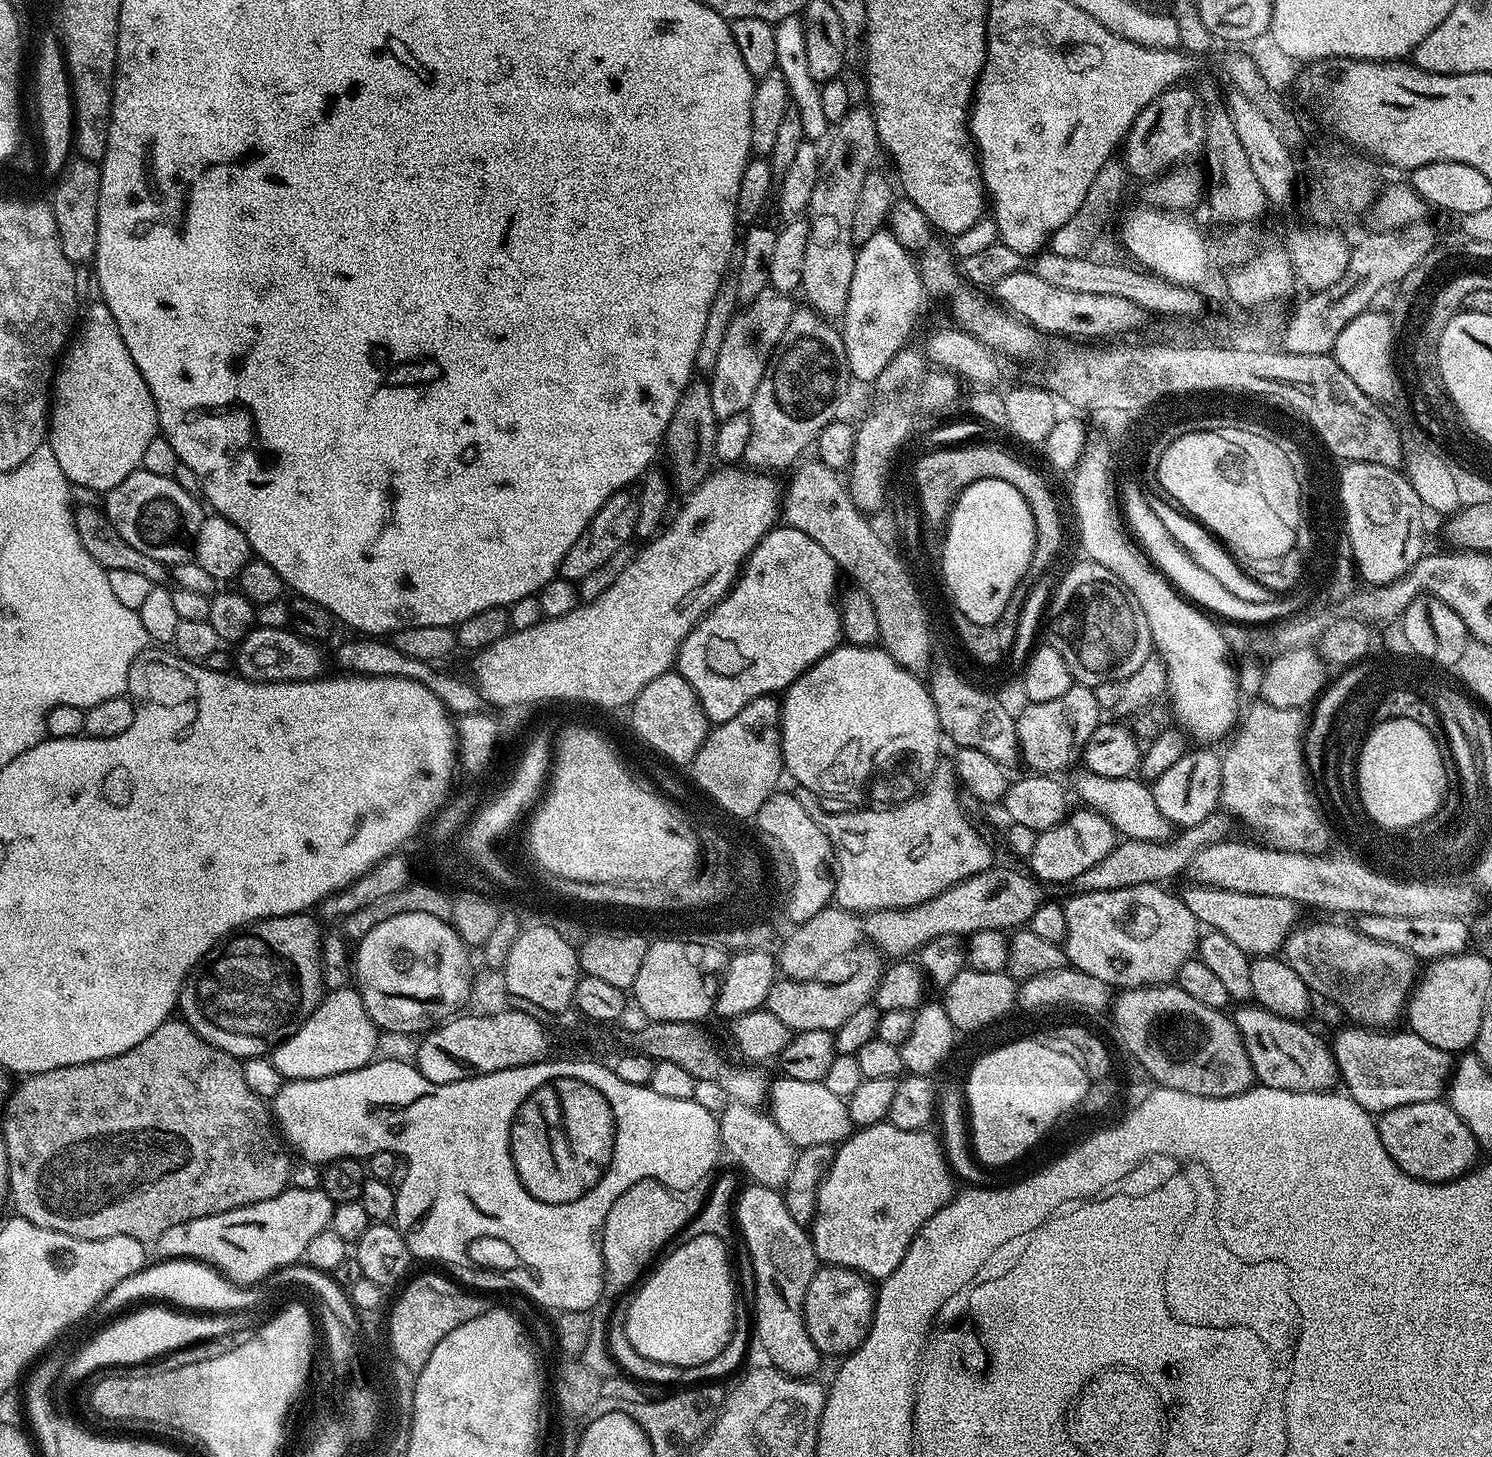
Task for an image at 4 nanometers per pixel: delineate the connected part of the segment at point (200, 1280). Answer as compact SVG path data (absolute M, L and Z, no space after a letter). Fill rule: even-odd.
M160 1260L160 1263L147 1265L123 1279L106 1294L99 1307L99 1313L112 1314L126 1304L140 1298L156 1298L158 1302L174 1305L182 1310L193 1310L204 1314L229 1313L237 1309L237 1285L210 1264L198 1260Z

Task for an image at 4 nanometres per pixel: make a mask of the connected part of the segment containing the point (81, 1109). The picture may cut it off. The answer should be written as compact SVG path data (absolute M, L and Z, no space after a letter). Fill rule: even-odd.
M183 1019L164 1020L158 1030L142 1038L138 1046L130 1046L126 1054L114 1054L114 1058L102 1058L78 1066L33 1072L21 1080L24 1081L13 1090L4 1108L2 1139L6 1142L8 1159L8 1191L11 1207L16 1207L15 1215L19 1219L34 1222L34 1226L39 1228L49 1228L83 1240L125 1236L141 1242L155 1242L162 1234L166 1234L166 1230L170 1230L170 1226L178 1226L178 1222L190 1222L194 1218L229 1212L231 1208L266 1202L289 1187L288 1179L293 1166L293 1161L288 1160L289 1149L282 1143L274 1127L274 1116L269 1105L254 1094L250 1086L246 1086L243 1063L203 1040Z

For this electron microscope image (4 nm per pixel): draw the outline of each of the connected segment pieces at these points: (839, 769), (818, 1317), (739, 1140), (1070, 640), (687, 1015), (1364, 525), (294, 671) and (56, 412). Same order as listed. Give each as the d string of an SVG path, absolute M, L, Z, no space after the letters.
M845 643L826 653L819 662L805 670L782 696L780 749L787 775L792 775L799 787L810 790L817 797L856 800L860 796L860 787L864 788L873 779L877 771L876 760L884 760L895 752L913 752L920 759L925 773L935 772L942 756L942 733L932 696L925 681L916 676L919 675L904 668L880 646Z
M820 1266L817 1267L804 1299L806 1330L814 1346L824 1356L843 1357L854 1351L866 1338L875 1309L876 1292L869 1277L852 1268Z
M730 1102L718 1114L718 1123L723 1151L742 1171L748 1172L747 1179L767 1188L783 1189L796 1161L797 1149L778 1130L769 1113L750 1104Z
M1091 562L1076 564L1068 573L1059 577L1055 585L1056 597L1048 608L1048 636L1046 643L1066 662L1073 681L1084 684L1087 688L1095 690L1102 682L1122 682L1142 666L1149 656L1153 655L1152 635L1150 626L1146 622L1146 614L1142 614L1142 606L1128 593L1124 583L1106 566L1098 566Z
M677 938L677 940L652 940L649 943L648 949L646 950L646 958L642 958L642 966L638 970L638 978L634 978L630 989L631 999L641 1008L642 1011L648 1015L647 1019L649 1021L653 1020L683 1020L685 1022L697 1022L703 1016L712 1016L714 1009L716 1007L716 996L720 992L720 983L724 980L724 971L728 969L728 961L730 959L729 953L725 949L716 947L710 944L699 944L698 942L690 942L683 938Z
M1348 462L1343 465L1344 468L1339 469L1338 479L1343 485L1344 504L1347 504L1345 510L1345 526L1350 532L1350 546L1352 547L1352 563L1355 571L1365 580L1365 585L1375 586L1378 584L1389 584L1394 582L1400 576L1406 575L1412 567L1420 560L1421 556L1425 555L1426 548L1424 548L1424 515L1426 515L1426 509L1422 501L1419 500L1418 494L1414 492L1414 486L1410 486L1408 477L1404 475L1403 471L1387 468L1381 464L1371 464L1370 462Z
M255 627L248 637L241 640L234 648L234 668L245 680L255 680L258 684L293 684L303 680L319 680L325 675L324 656L319 652L313 641L305 640L303 636L288 628L262 628Z
M103 302L95 303L89 306L85 316L83 313L82 323L59 361L58 371L55 373L54 383L50 389L50 423L46 440L51 444L54 458L58 458L58 466L62 466L62 474L66 474L69 485L76 487L77 484L80 488L89 488L92 492L107 494L111 488L118 486L118 482L122 482L131 472L140 468L142 454L146 454L147 444L154 442L154 438L160 432L160 423L154 394L150 394L150 386L146 386L146 378L142 378L142 370L138 370L138 366L134 366L134 358L130 358L130 350L126 350L126 342L122 342L122 334L118 334L118 322L114 322L114 314L110 314L110 310Z

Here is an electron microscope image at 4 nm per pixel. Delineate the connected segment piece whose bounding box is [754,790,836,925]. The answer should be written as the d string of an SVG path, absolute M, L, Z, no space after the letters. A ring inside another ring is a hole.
M777 790L770 798L766 798L766 802L762 802L755 814L754 824L756 828L761 825L767 828L792 853L800 879L792 894L791 913L796 918L796 925L805 924L807 920L814 918L814 914L829 907L836 890L830 838L826 838L822 826L818 826L818 822L814 822L810 814L806 814L806 809L798 803L798 798L791 791Z

